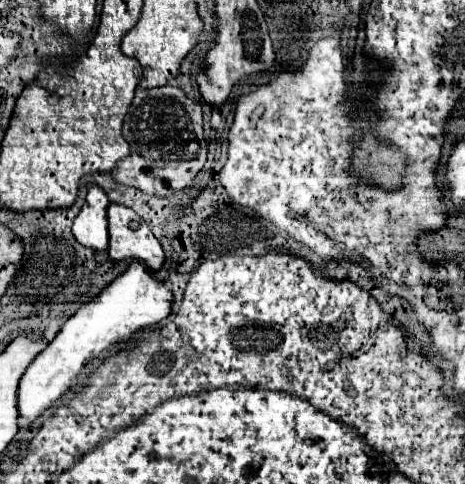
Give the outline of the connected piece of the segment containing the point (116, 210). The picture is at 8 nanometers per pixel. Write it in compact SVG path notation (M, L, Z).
M111 203L107 209L109 221L109 257L113 261L139 259L151 271L159 271L165 259L163 247L151 233L149 225L129 207Z

